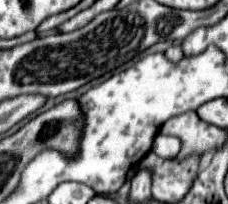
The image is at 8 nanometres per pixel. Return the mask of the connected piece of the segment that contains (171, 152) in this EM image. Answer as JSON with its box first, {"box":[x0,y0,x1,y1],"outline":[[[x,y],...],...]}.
{"box":[153,134,181,158],"outline":[[[159,134],[153,142],[153,152],[157,156],[163,156],[163,158],[173,158],[173,156],[177,156],[179,150],[181,150],[181,140],[173,138],[173,136],[161,136]]]}

